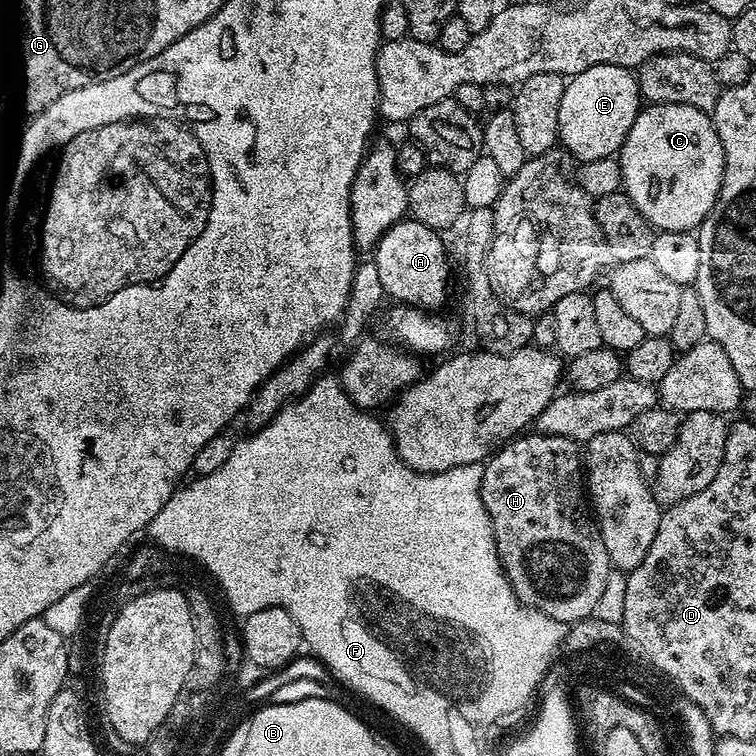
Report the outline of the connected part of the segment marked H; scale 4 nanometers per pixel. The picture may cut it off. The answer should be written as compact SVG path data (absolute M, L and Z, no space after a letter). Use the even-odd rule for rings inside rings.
M521 434L509 440L488 457L482 474L482 502L490 514L500 564L521 604L573 626L595 613L613 567L586 499L581 445L561 436L528 435Z

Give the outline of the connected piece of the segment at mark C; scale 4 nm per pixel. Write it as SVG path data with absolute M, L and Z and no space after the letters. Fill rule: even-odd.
M681 104L641 107L618 153L622 190L653 229L699 229L720 196L724 147L709 113Z

